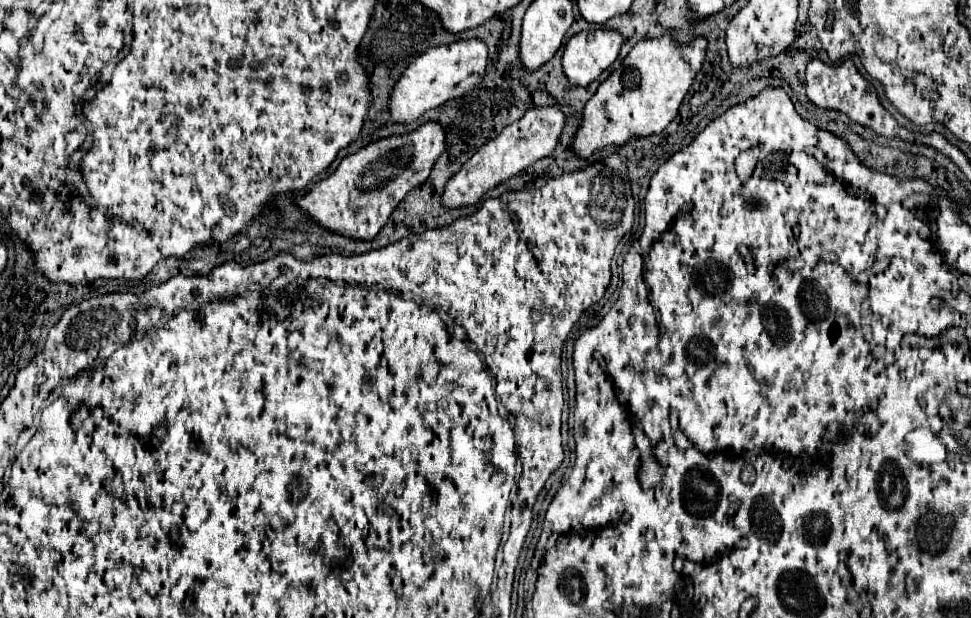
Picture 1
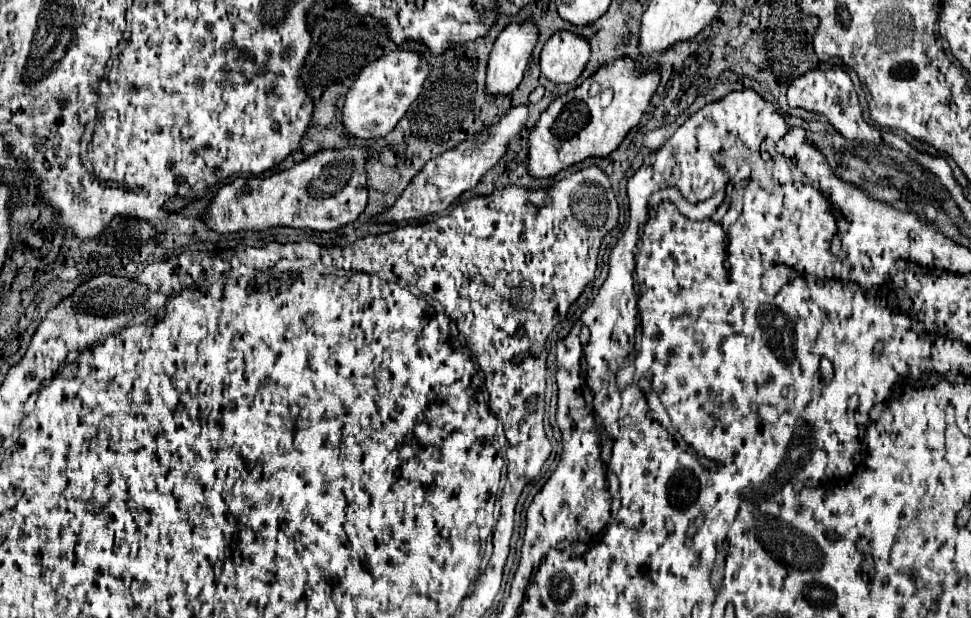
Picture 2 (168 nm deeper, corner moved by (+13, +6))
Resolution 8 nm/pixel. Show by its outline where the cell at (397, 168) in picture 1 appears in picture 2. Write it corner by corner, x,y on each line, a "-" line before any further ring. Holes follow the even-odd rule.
366,148
320,150
292,168
274,172
270,176
234,178
218,188
202,214
202,222
220,234
240,230
266,230
274,226
312,228
328,232
354,222
366,208

